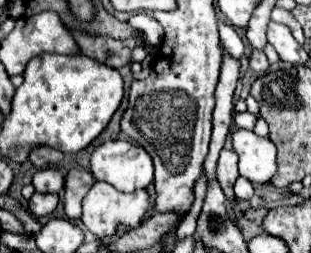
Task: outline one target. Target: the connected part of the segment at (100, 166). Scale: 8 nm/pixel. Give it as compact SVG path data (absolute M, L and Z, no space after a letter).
M118 139L106 141L90 155L90 173L96 181L106 181L118 191L130 193L146 189L154 181L154 165L144 147Z

